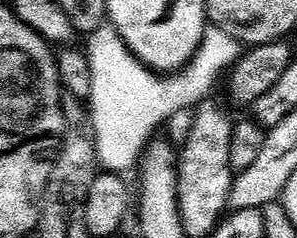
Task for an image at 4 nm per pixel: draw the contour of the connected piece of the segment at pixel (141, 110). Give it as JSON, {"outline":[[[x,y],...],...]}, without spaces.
{"outline":[[[112,25],[100,26],[95,33],[88,35],[87,53],[91,64],[91,92],[87,99],[87,110],[91,115],[91,129],[93,138],[97,142],[97,160],[106,171],[114,174],[124,175],[138,165],[141,155],[145,153],[145,147],[154,141],[157,129],[164,124],[168,118],[176,116],[180,110],[196,107],[206,101],[205,93],[213,86],[217,77],[224,75],[233,63],[243,53],[242,43],[237,42],[227,32],[223,32],[214,26],[206,27],[204,38],[201,40],[199,49],[190,60],[179,76],[162,76],[149,67],[144,66],[140,60],[129,50],[129,45],[117,35]]]}

